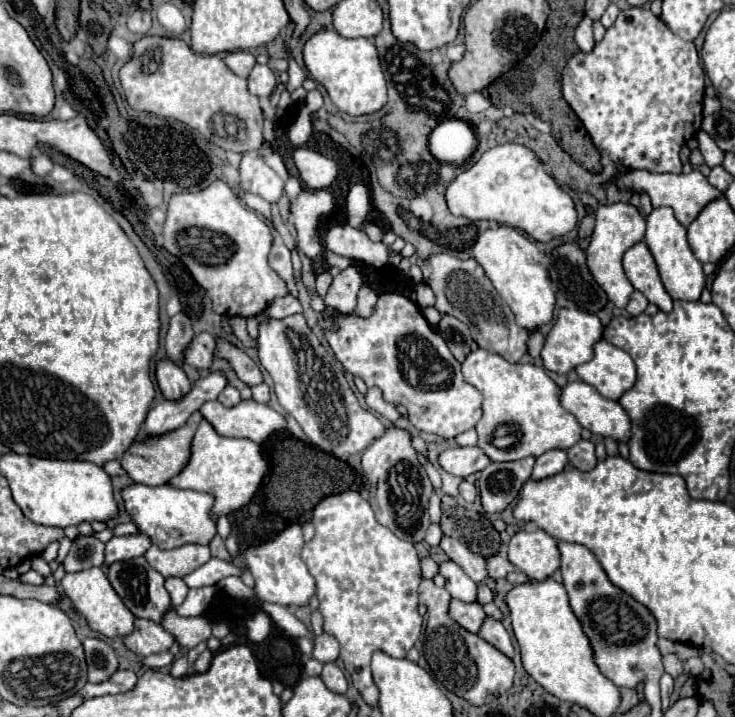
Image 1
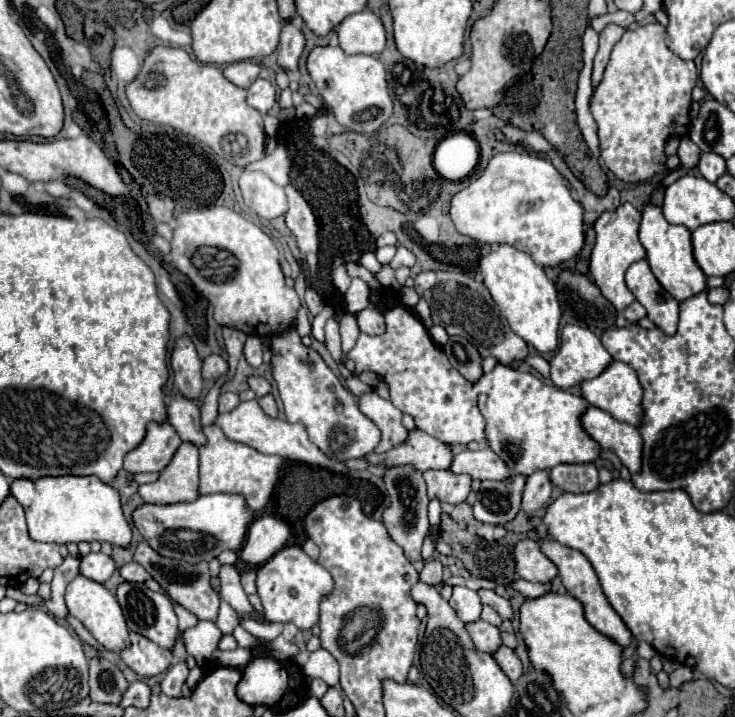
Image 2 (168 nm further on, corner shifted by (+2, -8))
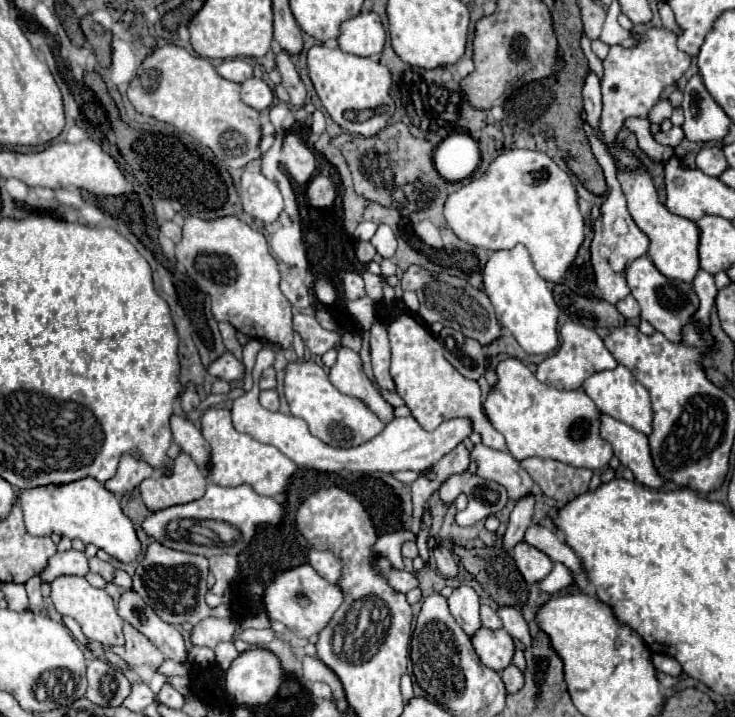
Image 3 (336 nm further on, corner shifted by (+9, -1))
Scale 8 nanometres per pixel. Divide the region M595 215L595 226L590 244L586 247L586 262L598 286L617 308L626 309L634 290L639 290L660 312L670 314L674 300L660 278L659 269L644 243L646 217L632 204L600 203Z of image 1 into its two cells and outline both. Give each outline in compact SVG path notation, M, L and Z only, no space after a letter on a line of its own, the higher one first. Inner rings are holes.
M621 202L608 204L600 203L595 215L595 226L590 244L586 247L586 262L598 286L605 291L608 299L617 308L626 309L635 287L627 278L623 269L625 252L635 244L644 241L646 231L646 217L642 211L632 204Z
M644 241L625 252L622 263L624 272L635 290L642 292L647 301L655 304L660 312L670 314L674 300L665 290L659 269Z

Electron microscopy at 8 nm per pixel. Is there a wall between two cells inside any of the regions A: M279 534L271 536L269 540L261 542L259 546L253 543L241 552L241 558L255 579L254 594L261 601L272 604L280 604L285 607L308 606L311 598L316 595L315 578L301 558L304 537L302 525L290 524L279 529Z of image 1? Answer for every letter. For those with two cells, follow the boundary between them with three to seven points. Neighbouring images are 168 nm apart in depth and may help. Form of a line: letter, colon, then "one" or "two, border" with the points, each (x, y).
A: one

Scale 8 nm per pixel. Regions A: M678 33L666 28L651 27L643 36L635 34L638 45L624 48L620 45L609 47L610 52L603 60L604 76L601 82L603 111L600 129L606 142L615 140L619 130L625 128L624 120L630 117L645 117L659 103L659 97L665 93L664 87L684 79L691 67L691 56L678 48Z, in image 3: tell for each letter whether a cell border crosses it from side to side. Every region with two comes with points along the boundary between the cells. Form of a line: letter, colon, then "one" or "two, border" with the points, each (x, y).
A: one

